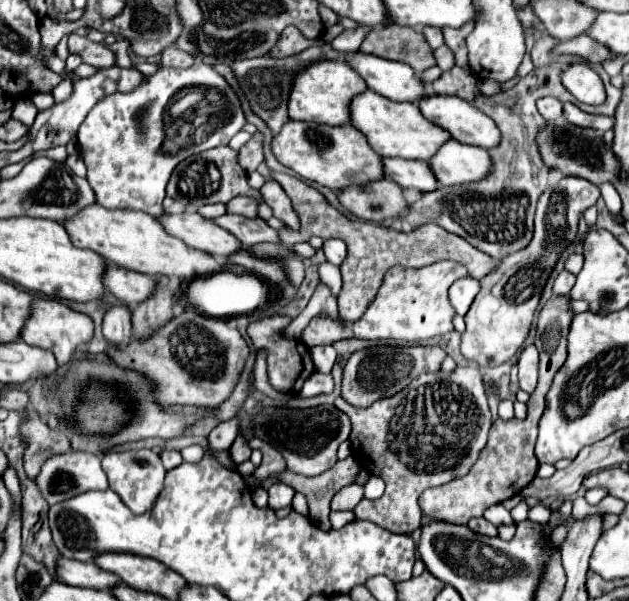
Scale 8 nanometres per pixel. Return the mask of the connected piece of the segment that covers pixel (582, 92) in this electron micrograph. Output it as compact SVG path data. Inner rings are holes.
M571 63L561 71L563 87L579 101L599 105L605 101L605 89L601 77L587 63Z

